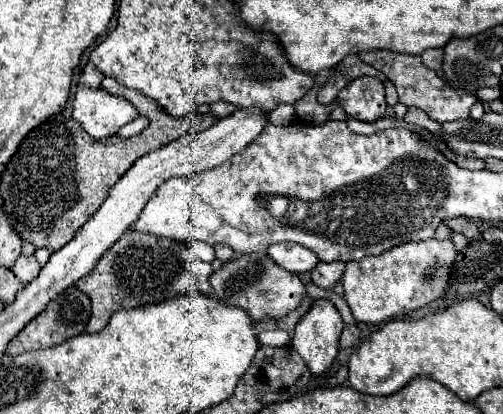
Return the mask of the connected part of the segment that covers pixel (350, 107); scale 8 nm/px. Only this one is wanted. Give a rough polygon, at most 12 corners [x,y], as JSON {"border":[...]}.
{"border":[[361,76],[339,92],[339,106],[377,122],[387,110],[385,86]]}

